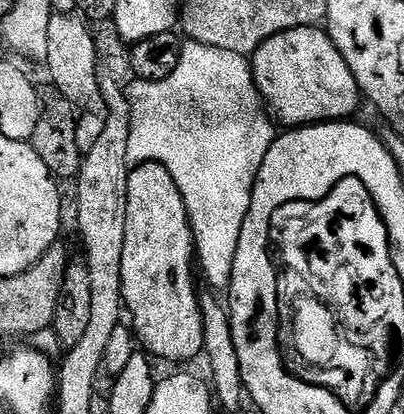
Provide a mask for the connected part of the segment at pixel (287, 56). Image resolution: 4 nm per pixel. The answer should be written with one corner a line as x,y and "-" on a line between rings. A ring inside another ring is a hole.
313,25
285,30
269,38
252,55
254,83
263,103
279,123
287,122
285,125
290,128
349,119
360,103
352,68
348,68
344,56
340,56
329,33
318,29
322,28

